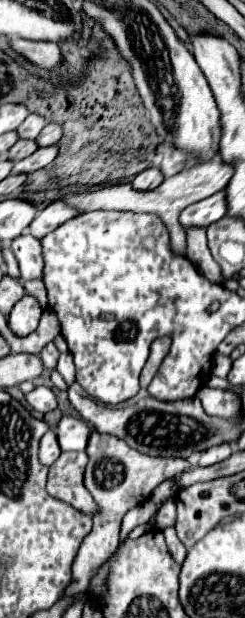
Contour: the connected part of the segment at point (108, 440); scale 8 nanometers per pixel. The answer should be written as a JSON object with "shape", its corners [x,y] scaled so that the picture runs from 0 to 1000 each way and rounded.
{"shape":[[[384,697],[367,704],[351,733],[359,733],[367,746],[351,752],[343,785],[376,798],[384,811],[400,814],[400,827],[384,833],[384,853],[351,866],[351,872],[318,892],[318,901],[294,914],[302,940],[286,943],[286,950],[261,963],[310,963],[310,960],[367,953],[376,934],[408,924],[424,908],[441,908],[465,898],[465,892],[482,885],[482,862],[490,862],[490,846],[498,846],[506,830],[522,824],[555,820],[563,814],[596,811],[620,801],[629,788],[653,785],[669,775],[718,772],[784,756],[776,746],[759,746],[759,743],[604,739],[604,736],[522,723],[498,710],[482,710],[465,704],[424,704],[400,697]]]}

